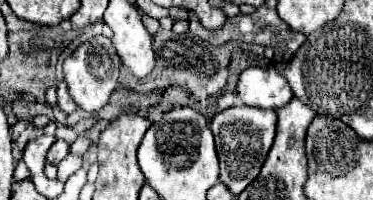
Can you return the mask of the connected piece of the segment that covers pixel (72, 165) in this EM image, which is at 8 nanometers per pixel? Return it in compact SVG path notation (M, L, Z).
M68 155L66 159L62 159L62 163L58 163L58 179L64 183L74 171L78 171L82 167L82 157L76 155Z

